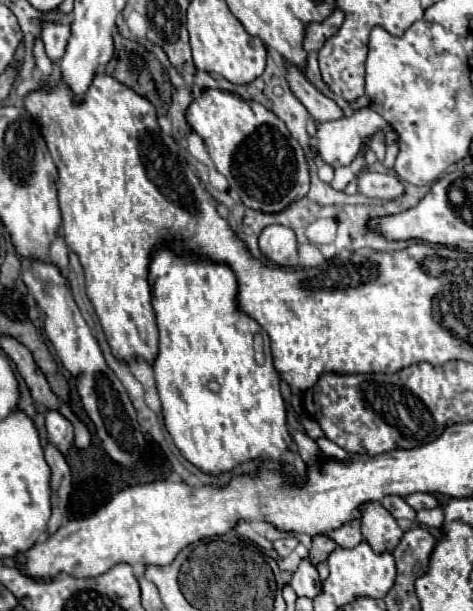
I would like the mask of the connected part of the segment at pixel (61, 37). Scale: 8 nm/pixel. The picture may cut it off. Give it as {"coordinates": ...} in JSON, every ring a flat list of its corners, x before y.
{"coordinates":[[42,19,42,29,40,29,40,39,44,43,44,49,46,49,46,55,56,61,64,55,64,49,66,49,66,43,70,39,70,25,62,25,62,23,56,23,56,21,48,21,48,19]]}

